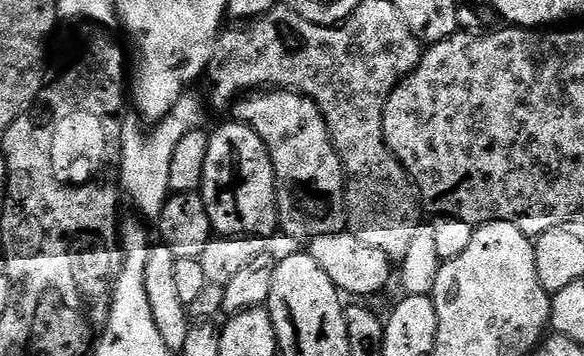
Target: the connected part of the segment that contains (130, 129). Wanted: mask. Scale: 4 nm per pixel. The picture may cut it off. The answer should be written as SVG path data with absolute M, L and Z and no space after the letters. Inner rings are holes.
M131 119L125 120L124 134L120 140L118 181L123 192L136 204L136 209L144 217L159 218L170 196L170 159L174 159L174 147L194 128L193 122L165 119L155 126L153 133L144 133L143 124L135 125Z

